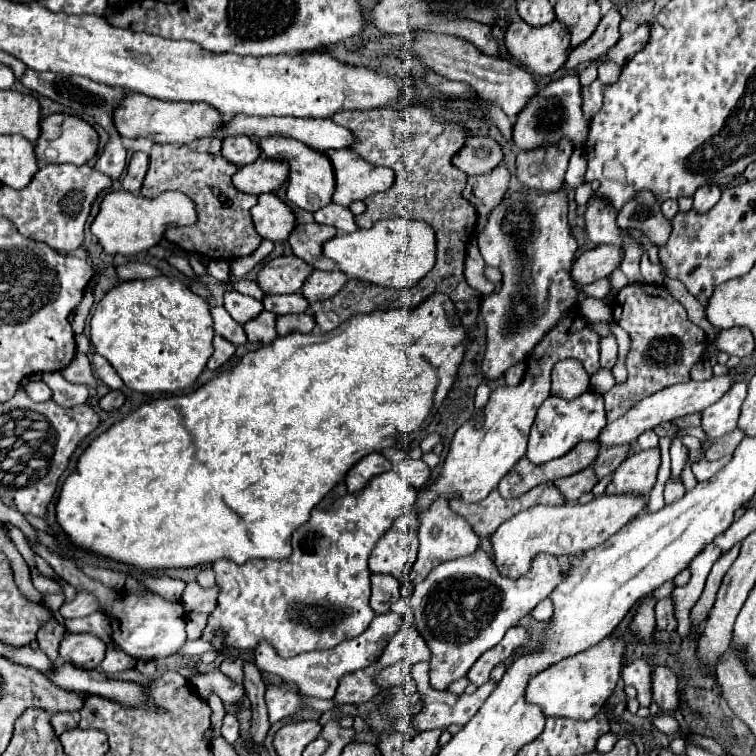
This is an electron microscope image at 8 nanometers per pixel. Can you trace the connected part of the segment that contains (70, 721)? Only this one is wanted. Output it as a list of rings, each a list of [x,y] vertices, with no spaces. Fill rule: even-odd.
[[[54,713],[50,721],[52,721],[52,727],[54,727],[56,735],[60,735],[62,731],[78,727],[78,715],[76,713]]]

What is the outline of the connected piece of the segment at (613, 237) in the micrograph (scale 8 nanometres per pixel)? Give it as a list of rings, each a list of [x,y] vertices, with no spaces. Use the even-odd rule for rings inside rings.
[[[592,197],[584,213],[584,219],[586,219],[588,237],[592,243],[622,245],[622,237],[620,237],[622,231],[616,227],[616,209],[610,205],[610,201],[602,197]]]

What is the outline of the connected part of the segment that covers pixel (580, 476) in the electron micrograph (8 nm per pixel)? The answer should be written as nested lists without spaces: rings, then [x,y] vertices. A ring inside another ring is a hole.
[[[588,467],[588,469],[584,469],[584,471],[574,473],[574,475],[556,479],[554,483],[556,483],[556,487],[562,491],[562,495],[564,495],[566,499],[576,501],[580,495],[592,491],[592,487],[598,483],[598,477],[596,477],[594,469]]]

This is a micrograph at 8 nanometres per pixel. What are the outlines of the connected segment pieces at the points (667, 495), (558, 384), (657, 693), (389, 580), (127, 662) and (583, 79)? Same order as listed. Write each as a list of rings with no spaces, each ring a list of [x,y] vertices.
[[[668,479],[666,489],[664,489],[664,499],[666,499],[666,503],[672,503],[672,501],[680,499],[684,493],[686,493],[686,489],[684,489],[684,485],[682,485],[680,479]]]
[[[576,359],[558,361],[552,369],[552,395],[560,399],[576,399],[590,385],[590,377]]]
[[[656,665],[654,667],[654,701],[660,705],[664,711],[674,711],[680,705],[680,689],[676,675],[666,667],[666,665]]]
[[[372,575],[372,597],[370,597],[370,607],[374,609],[374,613],[388,613],[390,605],[400,597],[398,589],[400,583],[392,577],[392,575]]]
[[[117,645],[112,648],[108,648],[105,654],[105,658],[100,664],[100,667],[107,674],[121,672],[132,669],[135,666],[133,659],[124,653]]]
[[[604,55],[600,56],[585,68],[582,68],[579,75],[580,83],[582,86],[588,86],[597,79],[597,69],[603,60],[603,56]]]

